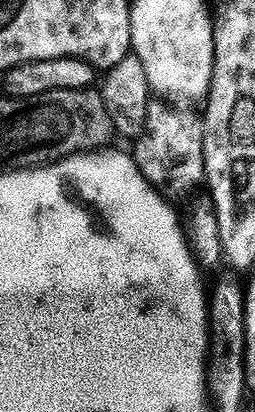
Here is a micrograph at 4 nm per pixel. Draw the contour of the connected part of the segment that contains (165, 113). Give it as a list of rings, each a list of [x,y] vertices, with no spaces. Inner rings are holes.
[[[150,101],[148,108],[148,132],[136,141],[137,152],[135,151],[135,159],[141,171],[144,172],[146,180],[169,201],[170,205],[177,206],[181,196],[191,195],[201,184],[201,180],[197,176],[201,176],[205,172],[204,148],[206,137],[204,135],[202,135],[203,137],[173,136],[180,130],[181,124],[197,123],[198,125],[200,120],[200,115],[195,115],[192,109],[177,111],[164,101]],[[184,172],[189,176],[181,176]]]

